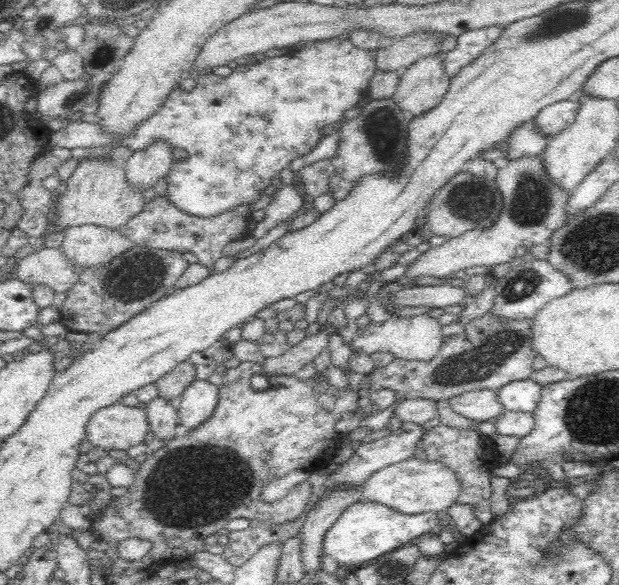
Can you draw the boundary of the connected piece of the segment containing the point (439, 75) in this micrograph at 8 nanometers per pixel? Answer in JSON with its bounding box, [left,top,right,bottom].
[391,55,450,118]

